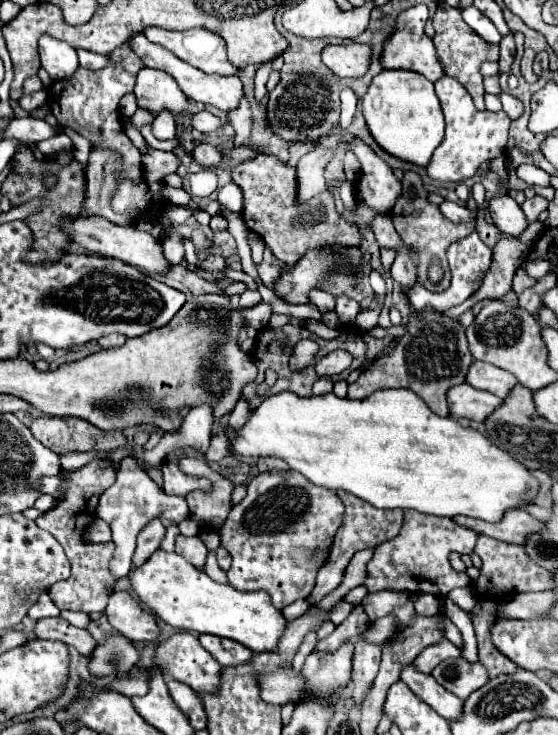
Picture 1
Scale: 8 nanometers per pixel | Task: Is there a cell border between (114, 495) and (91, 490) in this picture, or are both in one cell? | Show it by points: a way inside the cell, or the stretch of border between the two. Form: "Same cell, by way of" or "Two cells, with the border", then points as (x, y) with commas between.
Two cells, with the border (96, 519), (99, 498), (109, 486), (113, 485), (116, 478), (116, 469)

